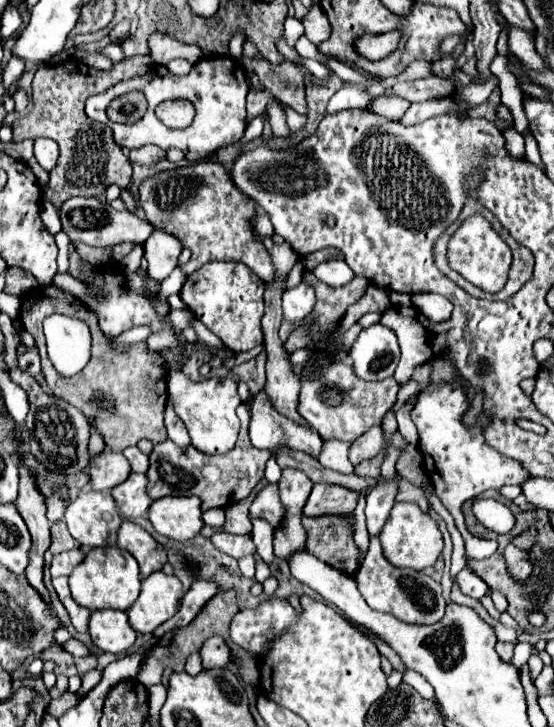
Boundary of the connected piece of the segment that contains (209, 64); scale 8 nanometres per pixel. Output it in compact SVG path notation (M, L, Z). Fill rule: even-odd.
M202 57L200 61L194 63L194 67L188 75L174 75L164 65L156 65L140 77L120 81L110 91L96 95L96 97L90 97L86 101L86 113L92 121L98 121L98 123L112 127L114 141L122 149L156 145L156 147L166 151L168 147L178 147L178 149L184 151L186 159L194 163L194 161L200 161L200 159L212 155L220 147L238 141L244 135L244 129L246 129L246 95L248 95L246 73L244 73L244 69L238 61L234 61L232 57ZM134 89L146 93L146 99L148 99L146 115L134 125L120 125L120 123L108 121L108 117L106 117L108 103L114 97L128 93L128 91L134 91ZM168 99L188 99L188 101L192 101L192 105L196 107L196 117L194 117L194 123L190 127L170 129L170 127L162 125L162 121L158 121L154 109L158 107L158 103L168 101Z

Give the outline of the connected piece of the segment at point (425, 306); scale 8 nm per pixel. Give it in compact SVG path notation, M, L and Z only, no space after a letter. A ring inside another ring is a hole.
M416 293L410 297L416 309L420 309L430 321L446 321L452 315L452 303L438 293Z

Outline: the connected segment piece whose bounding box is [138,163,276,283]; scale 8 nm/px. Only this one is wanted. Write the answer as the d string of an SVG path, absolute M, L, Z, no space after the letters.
M196 163L188 167L176 167L160 171L140 185L140 207L146 219L158 229L176 235L184 249L192 251L192 257L180 269L192 275L208 261L242 261L266 283L272 281L272 257L262 243L254 241L252 217L256 205L232 185L228 169L218 163Z

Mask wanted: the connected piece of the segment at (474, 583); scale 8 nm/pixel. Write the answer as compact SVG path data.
M468 567L456 575L456 583L464 595L470 595L474 599L480 599L488 593L488 585L478 575L474 575Z

